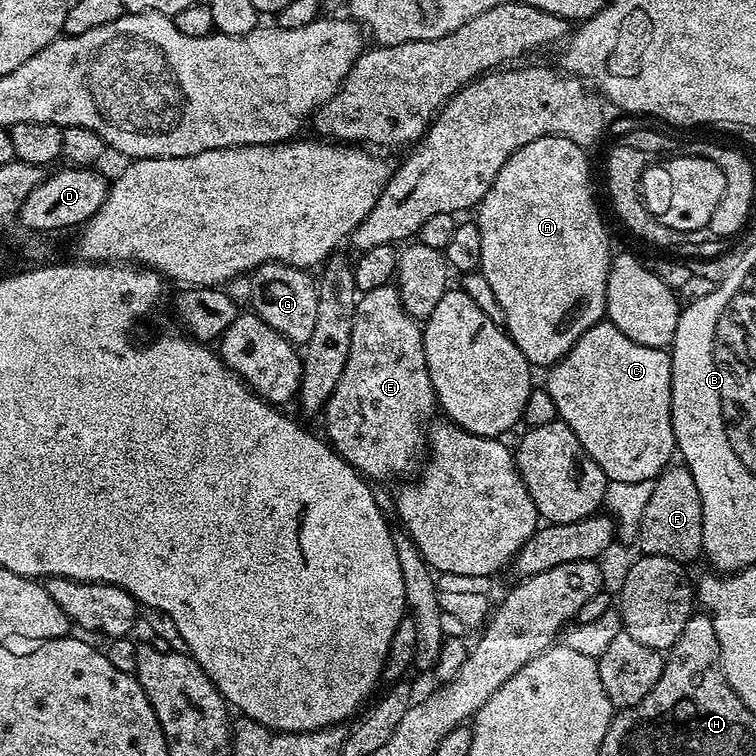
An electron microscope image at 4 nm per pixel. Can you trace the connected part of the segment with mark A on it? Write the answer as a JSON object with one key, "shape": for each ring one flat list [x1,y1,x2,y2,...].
{"shape":[[543,136,511,156,498,170,498,178,478,205,478,223,482,234,482,258,478,271,490,282,498,297,498,306,506,313,503,327,508,337,522,350,529,365,541,370,557,364,590,330,601,323,606,313,606,282,614,255,608,241,608,228,600,217,596,196,592,193,589,153,565,136]]}

